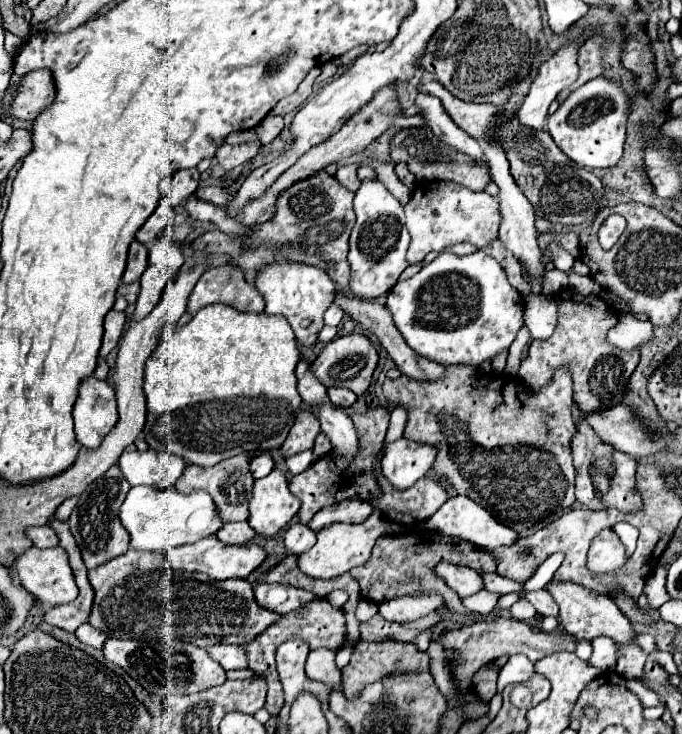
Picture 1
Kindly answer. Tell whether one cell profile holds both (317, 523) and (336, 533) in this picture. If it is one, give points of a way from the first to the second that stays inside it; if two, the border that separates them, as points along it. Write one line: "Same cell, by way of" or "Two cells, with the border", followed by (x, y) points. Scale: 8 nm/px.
Two cells, with the border (317, 533), (322, 528), (333, 523), (361, 524), (373, 515), (373, 509)

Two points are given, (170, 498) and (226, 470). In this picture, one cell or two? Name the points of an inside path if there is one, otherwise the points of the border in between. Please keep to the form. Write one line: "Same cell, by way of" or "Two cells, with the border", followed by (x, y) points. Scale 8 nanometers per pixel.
Two cells, with the border (176, 485), (176, 488), (183, 493), (188, 493), (195, 489), (206, 489), (214, 499), (225, 522)

